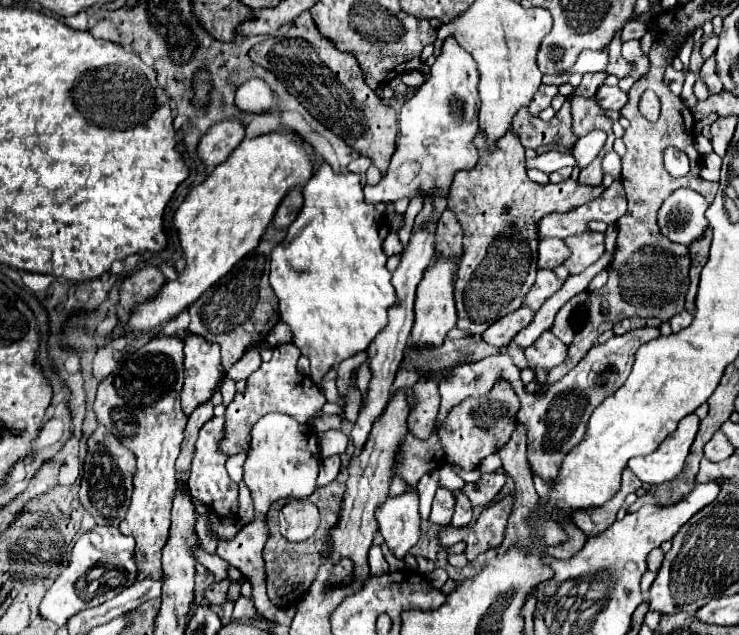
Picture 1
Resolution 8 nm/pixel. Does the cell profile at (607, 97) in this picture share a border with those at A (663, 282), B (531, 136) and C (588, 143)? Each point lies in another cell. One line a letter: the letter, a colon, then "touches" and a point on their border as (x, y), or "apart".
A: touches (626, 103)
B: apart
C: apart

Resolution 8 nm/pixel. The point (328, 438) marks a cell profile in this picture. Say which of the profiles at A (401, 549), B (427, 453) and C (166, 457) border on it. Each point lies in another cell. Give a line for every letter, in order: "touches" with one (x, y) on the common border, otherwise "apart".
A: apart
B: apart
C: apart

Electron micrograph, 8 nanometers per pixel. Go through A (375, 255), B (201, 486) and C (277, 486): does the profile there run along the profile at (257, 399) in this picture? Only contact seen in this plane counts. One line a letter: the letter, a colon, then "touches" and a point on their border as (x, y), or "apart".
A: touches (297, 347)
B: touches (223, 438)
C: touches (266, 415)

